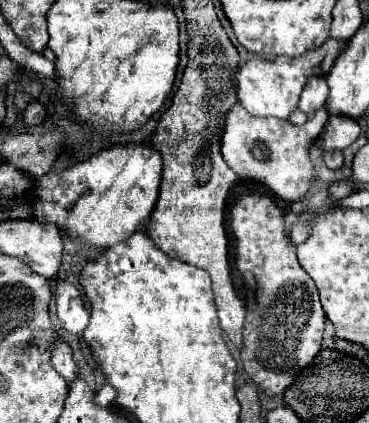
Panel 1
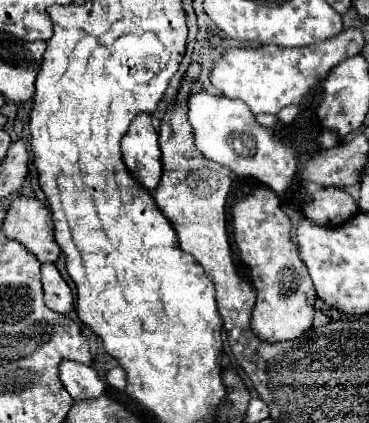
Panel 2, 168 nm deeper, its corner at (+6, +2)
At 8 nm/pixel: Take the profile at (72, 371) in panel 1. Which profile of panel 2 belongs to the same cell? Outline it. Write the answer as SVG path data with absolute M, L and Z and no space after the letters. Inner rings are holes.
M64 360L60 364L60 380L62 384L66 386L68 394L74 398L74 400L96 400L100 398L104 392L106 392L106 384L98 378L96 370L86 366L86 364L80 364L80 362L70 362L70 360Z

